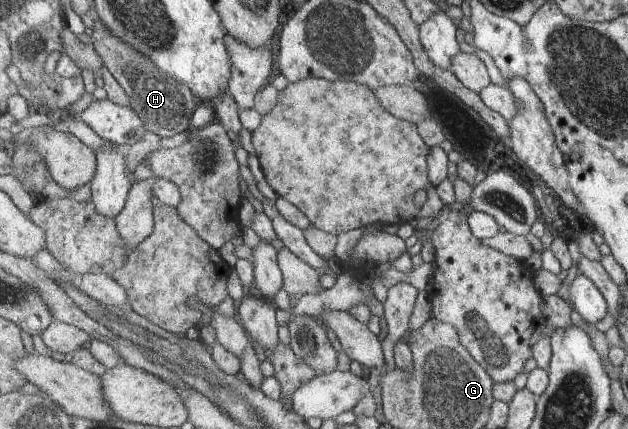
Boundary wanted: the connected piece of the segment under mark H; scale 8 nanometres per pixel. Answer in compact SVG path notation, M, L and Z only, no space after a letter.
M104 20L96 22L96 32L91 33L90 40L101 56L103 64L110 69L122 88L126 90L130 105L138 112L138 116L142 116L148 131L160 137L170 138L192 128L190 119L198 108L198 100L188 86L181 84L170 74L158 68L154 60L150 60L142 52L138 52L134 46L124 42L122 36L118 38L114 32L110 32Z

